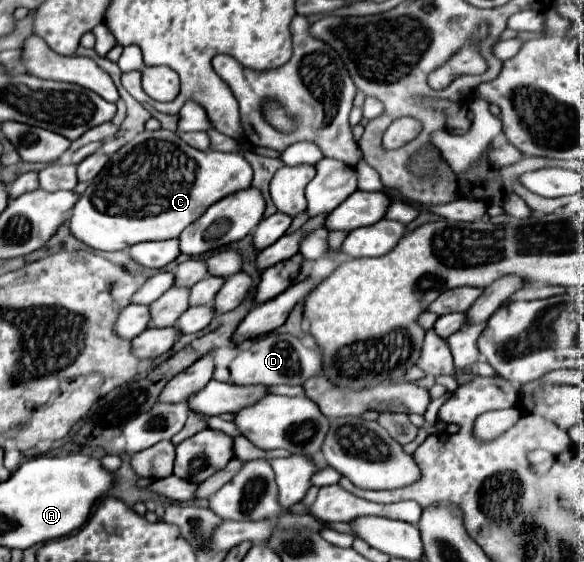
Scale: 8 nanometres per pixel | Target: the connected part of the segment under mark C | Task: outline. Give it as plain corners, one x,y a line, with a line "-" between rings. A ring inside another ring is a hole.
156,130
142,132
128,140
118,152
114,152
102,172
90,182
82,198
68,214
72,234
94,250
124,250
138,242
178,238
180,232
198,220
208,206
222,200
224,196
248,188
252,184
252,166
240,152
214,152
196,150
180,140
176,132

